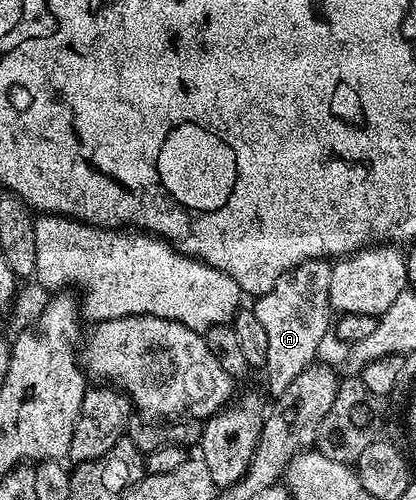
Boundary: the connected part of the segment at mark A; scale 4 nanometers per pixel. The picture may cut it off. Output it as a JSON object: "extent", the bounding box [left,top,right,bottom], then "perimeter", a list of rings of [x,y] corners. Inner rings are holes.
{"extent":[251,259,333,394],"perimeter":[[[328,259],[303,262],[293,271],[284,272],[267,294],[256,297],[254,304],[257,305],[252,305],[251,311],[267,333],[267,362],[263,372],[269,375],[269,388],[273,394],[287,390],[287,386],[295,382],[295,377],[318,359],[317,351],[325,340],[325,331],[331,328],[329,291],[332,269],[333,264]]]}

